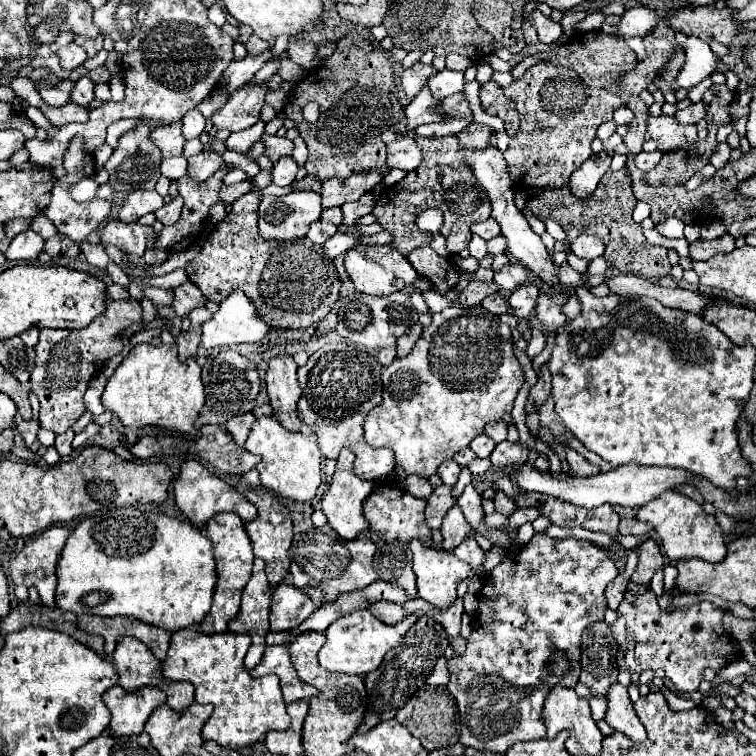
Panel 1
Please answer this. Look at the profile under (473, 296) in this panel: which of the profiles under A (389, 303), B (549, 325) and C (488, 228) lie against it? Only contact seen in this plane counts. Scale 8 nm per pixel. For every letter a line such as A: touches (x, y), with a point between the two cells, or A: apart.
A: apart
B: apart
C: apart

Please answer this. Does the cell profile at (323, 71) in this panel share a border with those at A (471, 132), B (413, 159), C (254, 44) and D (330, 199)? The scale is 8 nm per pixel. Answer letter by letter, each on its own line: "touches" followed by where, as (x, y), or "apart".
A: apart
B: touches (386, 154)
C: apart
D: touches (351, 176)

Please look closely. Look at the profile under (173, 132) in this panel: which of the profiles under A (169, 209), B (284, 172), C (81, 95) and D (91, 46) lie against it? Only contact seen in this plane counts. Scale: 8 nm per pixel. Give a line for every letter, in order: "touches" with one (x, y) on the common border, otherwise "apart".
A: apart
B: apart
C: apart
D: apart

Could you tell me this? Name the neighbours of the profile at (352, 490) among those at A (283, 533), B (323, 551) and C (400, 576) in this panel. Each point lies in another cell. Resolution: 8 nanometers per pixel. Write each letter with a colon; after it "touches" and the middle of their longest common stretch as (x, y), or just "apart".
A: apart
B: touches (341, 536)
C: touches (363, 510)

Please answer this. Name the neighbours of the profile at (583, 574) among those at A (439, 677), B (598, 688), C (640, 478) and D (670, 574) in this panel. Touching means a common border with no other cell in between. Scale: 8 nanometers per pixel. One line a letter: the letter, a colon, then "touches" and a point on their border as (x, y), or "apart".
A: touches (448, 672)
B: touches (581, 648)
C: apart
D: apart

